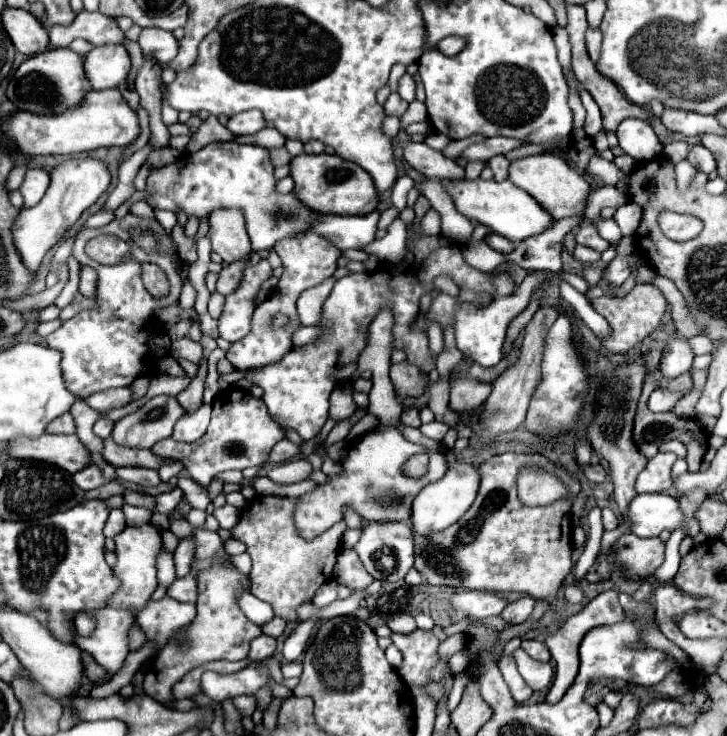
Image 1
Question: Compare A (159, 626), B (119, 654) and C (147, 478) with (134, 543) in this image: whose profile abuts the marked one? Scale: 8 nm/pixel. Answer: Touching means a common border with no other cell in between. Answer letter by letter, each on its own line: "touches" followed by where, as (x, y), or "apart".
A: touches (143, 607)
B: touches (122, 608)
C: apart

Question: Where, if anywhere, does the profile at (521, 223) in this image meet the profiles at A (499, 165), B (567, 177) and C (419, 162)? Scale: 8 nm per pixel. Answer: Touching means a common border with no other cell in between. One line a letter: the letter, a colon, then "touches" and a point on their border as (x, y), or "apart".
A: touches (500, 181)
B: touches (532, 197)
C: touches (453, 179)

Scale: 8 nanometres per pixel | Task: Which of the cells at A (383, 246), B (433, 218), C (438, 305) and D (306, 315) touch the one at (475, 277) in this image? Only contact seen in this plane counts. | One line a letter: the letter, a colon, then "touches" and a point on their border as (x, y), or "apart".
A: touches (403, 255)
B: touches (420, 225)
C: touches (506, 295)
D: touches (324, 302)

